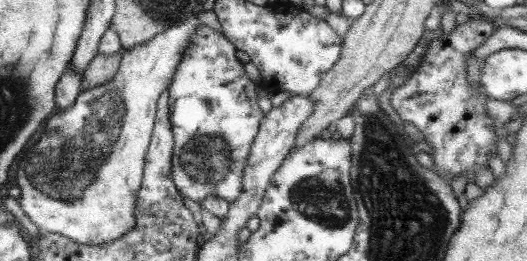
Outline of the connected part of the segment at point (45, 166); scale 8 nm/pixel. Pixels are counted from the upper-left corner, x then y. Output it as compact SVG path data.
M193 17L146 43L124 49L119 70L111 81L82 90L73 106L50 116L39 142L19 160L21 176L17 176L17 186L21 189L18 202L41 232L66 236L79 244L94 245L115 241L135 227L138 194L146 174L146 154L157 120L158 99L170 87L187 44L200 25L200 21Z

